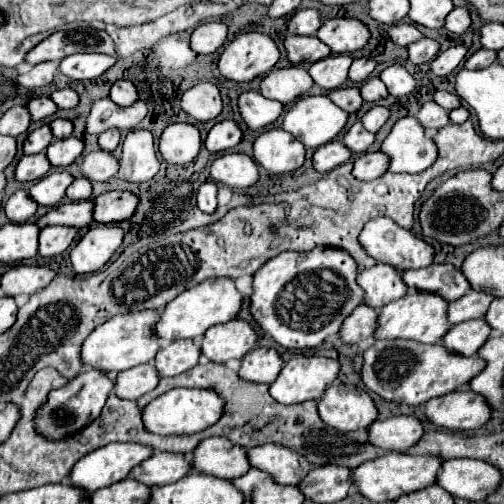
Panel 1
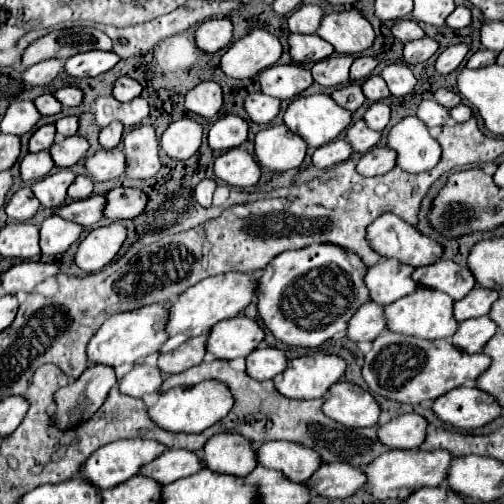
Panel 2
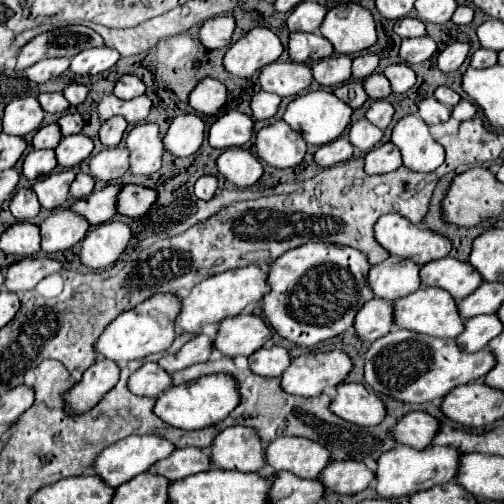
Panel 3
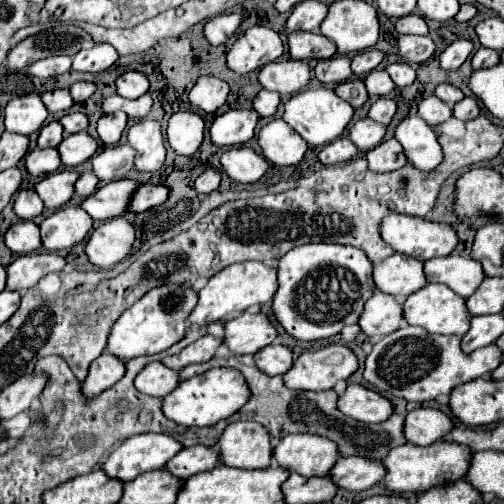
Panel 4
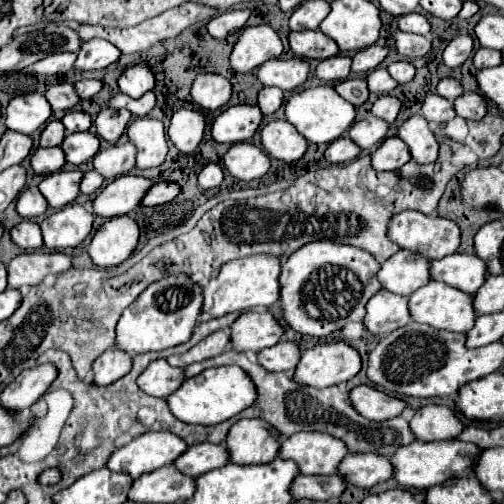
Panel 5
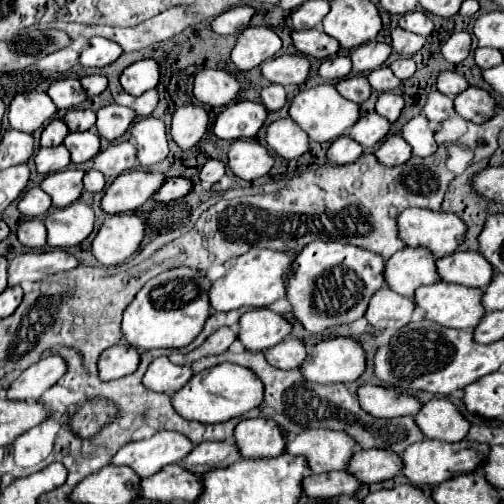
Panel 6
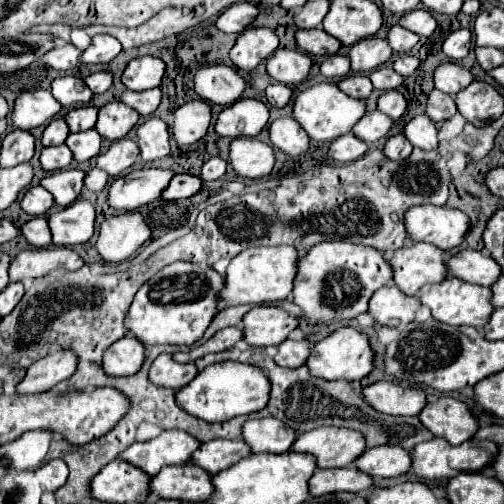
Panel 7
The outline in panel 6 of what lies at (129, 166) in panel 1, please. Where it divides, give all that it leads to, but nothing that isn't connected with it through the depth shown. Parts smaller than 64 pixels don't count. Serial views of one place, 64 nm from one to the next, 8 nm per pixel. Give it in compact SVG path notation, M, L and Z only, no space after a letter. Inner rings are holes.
M140 118L130 126L130 134L136 142L138 162L142 168L162 162L168 156L168 138L166 126L158 118Z

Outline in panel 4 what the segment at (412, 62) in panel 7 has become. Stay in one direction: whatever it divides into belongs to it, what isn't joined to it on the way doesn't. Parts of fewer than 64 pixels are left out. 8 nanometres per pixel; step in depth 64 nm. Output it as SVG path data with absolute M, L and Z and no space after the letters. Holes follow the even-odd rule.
M406 62L390 64L390 66L386 68L386 72L390 74L390 78L392 78L392 82L396 84L396 88L406 88L406 86L410 86L410 84L416 80L414 68L412 68L410 64L406 64Z

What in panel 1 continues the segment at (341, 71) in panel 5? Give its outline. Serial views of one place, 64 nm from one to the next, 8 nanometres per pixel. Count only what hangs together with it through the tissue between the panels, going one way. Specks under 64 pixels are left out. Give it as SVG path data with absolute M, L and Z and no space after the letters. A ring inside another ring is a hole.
M332 54L314 62L308 72L314 84L318 84L320 88L336 90L348 80L350 64L352 64L352 58L348 54Z

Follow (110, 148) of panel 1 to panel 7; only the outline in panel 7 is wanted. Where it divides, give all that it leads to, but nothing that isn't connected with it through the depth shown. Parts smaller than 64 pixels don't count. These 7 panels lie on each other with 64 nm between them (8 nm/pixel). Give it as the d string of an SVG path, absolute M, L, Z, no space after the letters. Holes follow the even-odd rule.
M110 102L98 110L98 122L94 128L102 138L120 140L136 126L138 118L140 114L134 108L120 102Z

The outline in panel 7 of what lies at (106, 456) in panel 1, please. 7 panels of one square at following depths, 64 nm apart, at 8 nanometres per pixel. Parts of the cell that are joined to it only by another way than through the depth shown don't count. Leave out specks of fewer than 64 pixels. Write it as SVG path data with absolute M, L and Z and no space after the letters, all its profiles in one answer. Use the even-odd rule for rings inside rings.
M164 430L160 436L148 442L134 442L124 452L120 452L118 458L130 462L148 476L156 476L162 466L186 464L198 446L200 442L186 432Z

